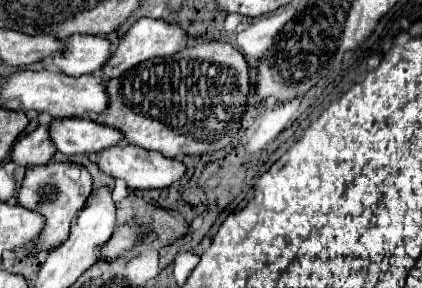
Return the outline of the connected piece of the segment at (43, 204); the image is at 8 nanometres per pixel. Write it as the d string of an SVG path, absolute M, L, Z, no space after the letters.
M48 163L48 165L42 165L40 169L28 169L26 177L22 181L22 187L18 191L18 203L24 205L26 209L38 211L46 219L46 225L44 225L42 233L38 235L38 239L34 241L34 245L26 247L24 255L34 257L42 251L50 253L56 247L60 247L70 233L70 221L84 207L90 193L92 193L92 177L82 165L76 165L76 163Z

